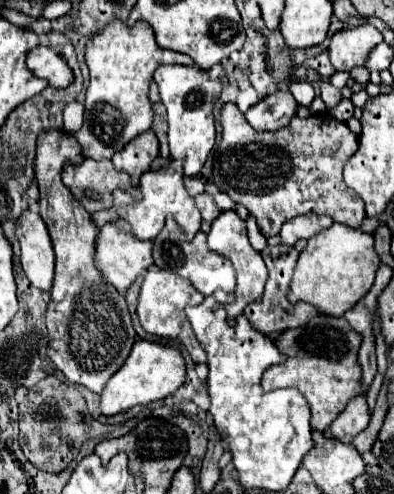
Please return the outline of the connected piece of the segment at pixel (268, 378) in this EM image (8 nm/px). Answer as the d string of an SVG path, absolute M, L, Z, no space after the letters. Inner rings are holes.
M318 315L298 329L288 329L276 339L278 349L286 351L288 359L264 371L262 389L300 389L312 409L312 429L324 431L346 409L352 397L366 395L368 391L362 387L362 369L358 365L360 343L362 337L358 337L358 333L354 333L354 329L346 325L344 317Z

